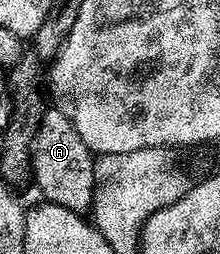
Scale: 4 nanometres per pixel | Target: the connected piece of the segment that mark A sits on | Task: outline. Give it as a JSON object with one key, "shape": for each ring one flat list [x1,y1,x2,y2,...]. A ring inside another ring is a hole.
{"shape":[[55,107,45,108,44,118,38,127,38,135,32,144,32,176,34,185,40,188,45,202,69,209,81,215,93,208,98,192,96,176,97,158,92,149,82,143,82,135,74,131,74,123]]}

